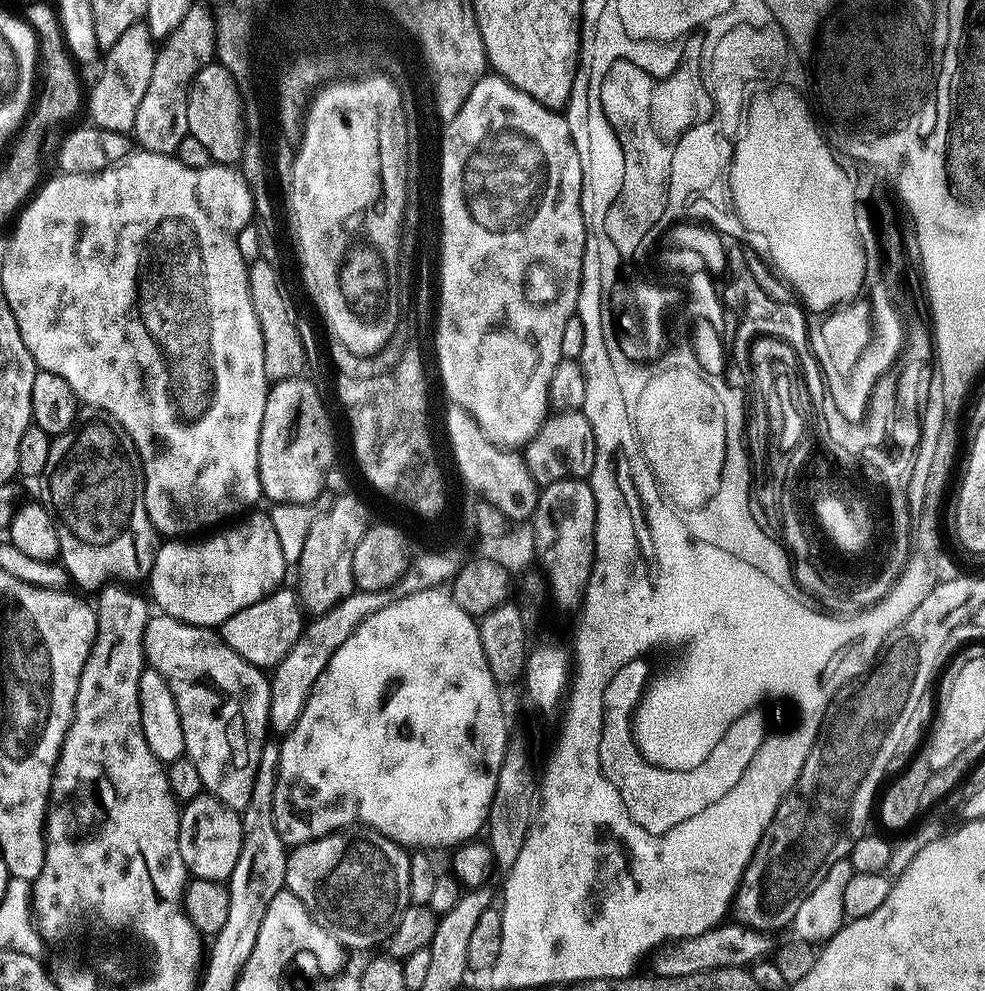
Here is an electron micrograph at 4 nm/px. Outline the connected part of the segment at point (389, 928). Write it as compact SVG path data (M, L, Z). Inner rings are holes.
M323 836L305 844L297 844L289 851L285 878L287 891L294 893L318 922L318 926L322 926L322 930L329 932L345 949L376 948L380 943L381 947L392 939L392 931L400 924L400 916L405 910L405 905L396 904L396 900L410 901L409 853L390 838L382 842L382 854L378 854L378 850L372 846L358 846L354 850L350 844L342 846L340 838L334 840ZM346 856L350 856L350 870L332 870Z

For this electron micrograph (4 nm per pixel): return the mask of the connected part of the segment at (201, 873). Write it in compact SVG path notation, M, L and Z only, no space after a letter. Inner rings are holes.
M199 794L188 805L180 808L180 833L178 834L178 846L182 854L182 862L188 867L189 873L198 880L227 881L234 870L238 860L239 850L242 848L243 826L241 813L226 805L211 794Z

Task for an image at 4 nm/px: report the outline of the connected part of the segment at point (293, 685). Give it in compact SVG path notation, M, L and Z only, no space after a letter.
M353 590L338 606L334 606L330 611L308 621L303 625L301 634L294 642L294 646L282 658L280 663L270 672L270 710L268 711L268 722L273 733L287 734L292 731L292 727L298 722L302 710L306 706L308 696L312 692L314 682L326 670L334 650L350 638L350 634L370 614L382 610L390 599L388 592L361 592Z

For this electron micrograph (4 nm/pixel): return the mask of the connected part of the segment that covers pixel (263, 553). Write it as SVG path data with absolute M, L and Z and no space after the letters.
M267 514L251 516L244 518L249 520L236 522L241 524L233 523L208 534L213 536L165 539L157 547L152 573L146 581L146 587L152 591L151 603L175 620L215 629L226 618L238 614L238 610L263 600L281 587L285 583L286 561L274 522L270 522Z

